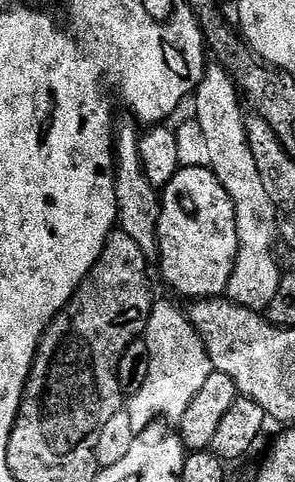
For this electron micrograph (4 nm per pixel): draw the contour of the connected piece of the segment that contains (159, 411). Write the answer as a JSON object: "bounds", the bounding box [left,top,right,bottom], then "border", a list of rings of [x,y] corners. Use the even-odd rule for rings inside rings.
{"bounds":[125,301,215,436],"border":[[[154,301],[152,312],[143,333],[147,352],[147,370],[139,388],[126,399],[125,409],[131,419],[133,432],[139,436],[157,418],[168,416],[173,422],[179,422],[186,414],[191,400],[202,390],[203,384],[215,372],[208,352],[196,336],[195,327],[188,317],[169,302]]]}

